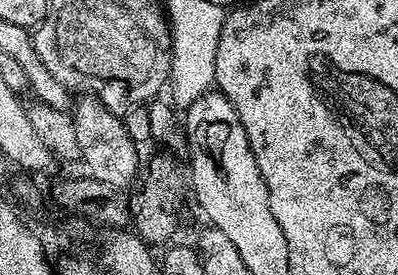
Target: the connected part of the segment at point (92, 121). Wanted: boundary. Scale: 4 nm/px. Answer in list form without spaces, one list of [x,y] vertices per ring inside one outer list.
[[[93,93],[79,95],[82,96],[79,99],[77,96],[72,107],[72,118],[76,125],[76,137],[80,140],[81,162],[86,163],[87,169],[85,170],[100,181],[107,182],[108,185],[123,189],[133,188],[140,175],[140,163],[138,165],[139,144],[135,143],[129,136],[123,120],[112,114],[98,100],[97,95]]]

